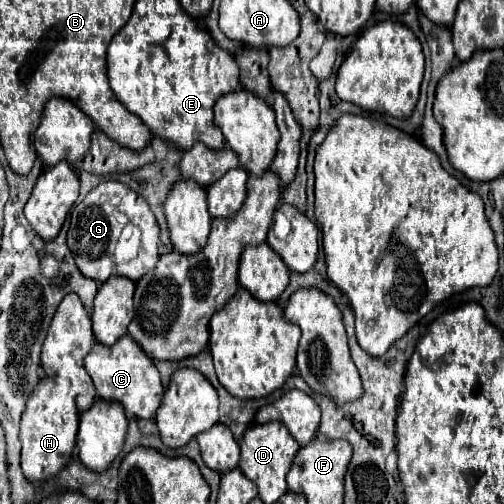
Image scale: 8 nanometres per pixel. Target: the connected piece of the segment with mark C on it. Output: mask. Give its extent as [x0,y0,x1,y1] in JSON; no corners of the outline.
[85,334,163,420]

